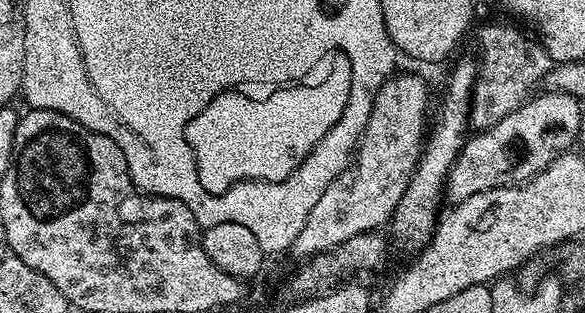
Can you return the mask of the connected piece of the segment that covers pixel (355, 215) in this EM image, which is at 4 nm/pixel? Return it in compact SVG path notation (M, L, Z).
M399 73L380 84L369 123L356 148L355 159L361 167L355 181L337 181L325 189L290 247L292 255L310 259L343 245L357 234L374 232L390 222L422 153L428 99L426 83L415 75Z

